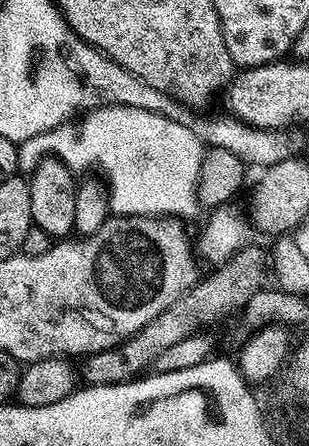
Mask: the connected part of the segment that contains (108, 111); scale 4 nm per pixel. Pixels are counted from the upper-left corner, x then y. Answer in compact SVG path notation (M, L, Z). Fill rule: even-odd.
M97 107L87 112L82 121L69 121L42 133L28 142L19 144L18 168L31 173L46 157L59 159L69 171L101 171L108 182L107 206L113 216L155 216L171 217L174 220L188 221L195 211L201 210L198 197L198 169L202 169L202 157L206 147L200 139L174 119L168 119L146 109L133 107Z

